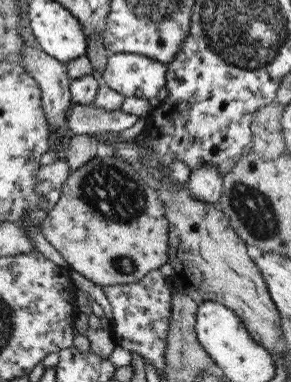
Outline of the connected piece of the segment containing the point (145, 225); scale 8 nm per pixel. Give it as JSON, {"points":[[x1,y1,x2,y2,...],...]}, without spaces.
{"points":[[115,156,109,157,98,157,91,159,85,165,82,165,78,170,72,171,67,178,67,181,61,187,61,194,58,203,52,211,47,213,47,216,41,222,42,225,42,234,46,241,54,246,59,252,60,255,67,261,68,267,70,270,77,271,81,273,84,277,87,277,93,283,96,283,100,286,109,286,109,285,118,285,118,284,133,284,137,281,140,281,142,277,146,276,147,273,150,273,152,270,160,269,164,263,167,262,168,257,168,220,164,214,164,206,160,202,160,197,156,192,156,189,146,181,133,166,126,164,125,161,122,161,119,157]]}

